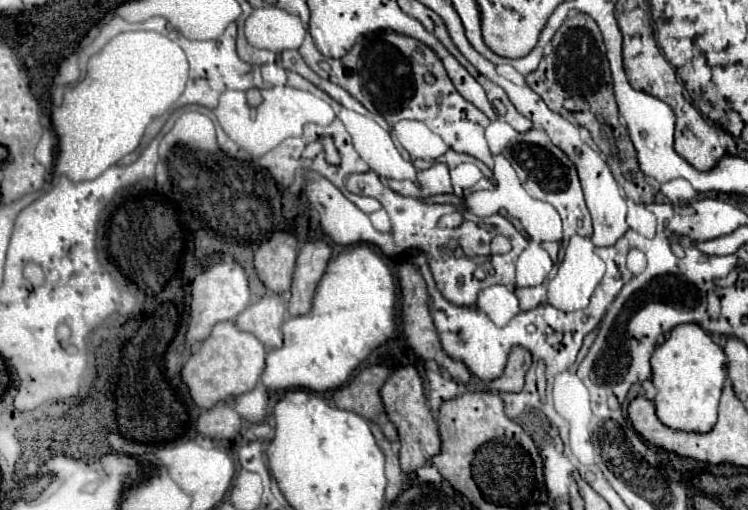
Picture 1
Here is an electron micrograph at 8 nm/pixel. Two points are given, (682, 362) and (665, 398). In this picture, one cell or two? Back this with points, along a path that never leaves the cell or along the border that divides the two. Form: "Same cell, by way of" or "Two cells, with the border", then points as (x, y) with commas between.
Same cell, by way of (665, 394)

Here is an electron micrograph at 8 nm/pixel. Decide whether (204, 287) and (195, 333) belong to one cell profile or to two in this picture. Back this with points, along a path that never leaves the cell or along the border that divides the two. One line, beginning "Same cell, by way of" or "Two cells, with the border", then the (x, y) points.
Same cell, by way of (196, 310)

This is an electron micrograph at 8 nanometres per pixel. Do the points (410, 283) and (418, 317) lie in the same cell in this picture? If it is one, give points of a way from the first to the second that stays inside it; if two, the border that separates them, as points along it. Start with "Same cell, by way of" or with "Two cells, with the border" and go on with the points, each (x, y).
Same cell, by way of (417, 316)

